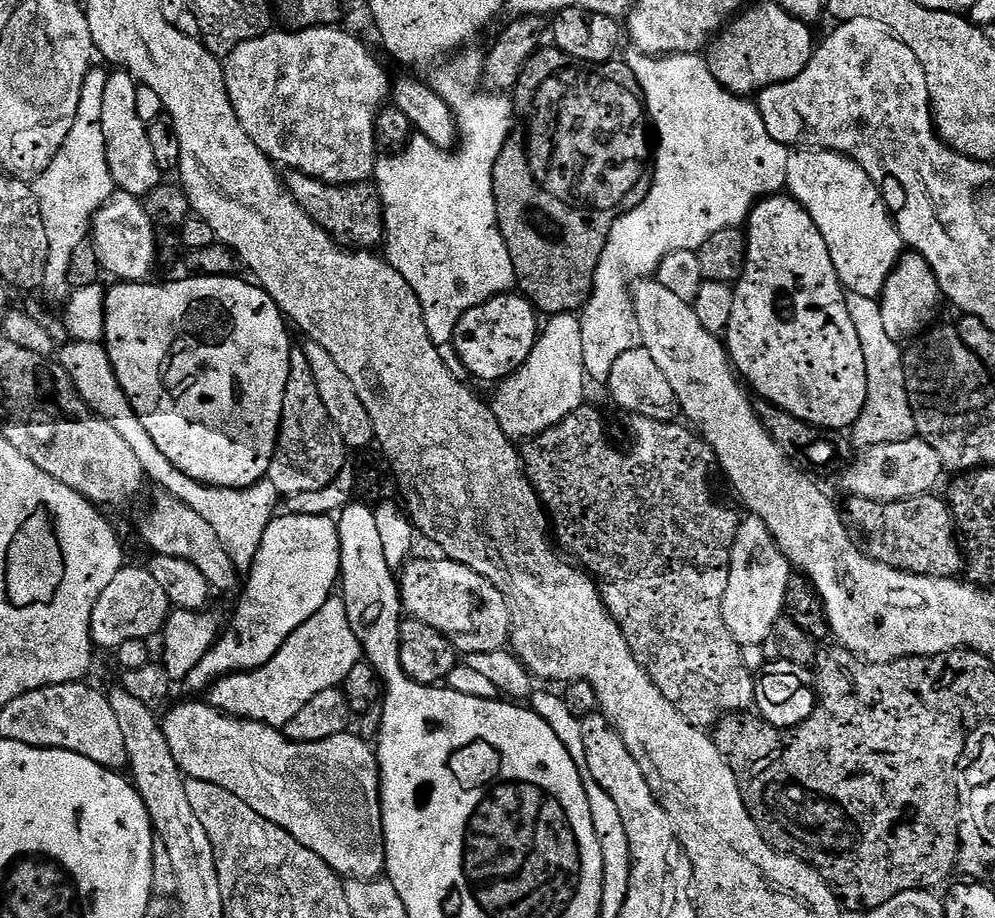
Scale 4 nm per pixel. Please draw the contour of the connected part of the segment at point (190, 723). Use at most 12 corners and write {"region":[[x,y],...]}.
{"region":[[207,702],[163,713],[190,780],[342,878],[385,875],[377,753]]}

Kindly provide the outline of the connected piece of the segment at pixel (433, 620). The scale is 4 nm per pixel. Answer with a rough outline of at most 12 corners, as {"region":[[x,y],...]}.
{"region":[[447,558],[405,563],[400,603],[460,654],[507,649],[508,600]]}

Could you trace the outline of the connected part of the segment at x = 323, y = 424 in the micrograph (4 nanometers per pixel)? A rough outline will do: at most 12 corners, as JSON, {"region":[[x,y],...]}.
{"region":[[293,351],[266,478],[284,498],[330,485],[346,449]]}

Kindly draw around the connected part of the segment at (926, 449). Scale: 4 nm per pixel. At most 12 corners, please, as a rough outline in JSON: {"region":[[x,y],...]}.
{"region":[[919,438],[864,448],[839,477],[887,504],[929,495],[945,457]]}

